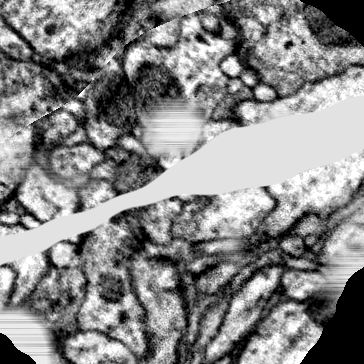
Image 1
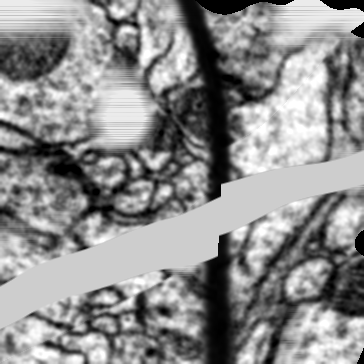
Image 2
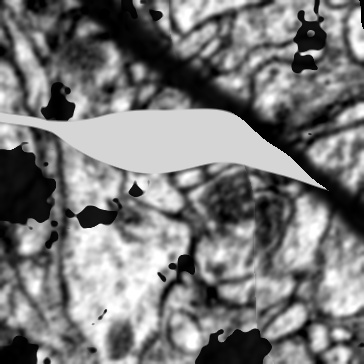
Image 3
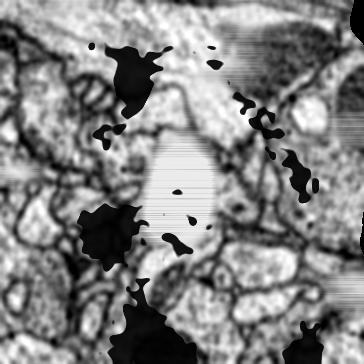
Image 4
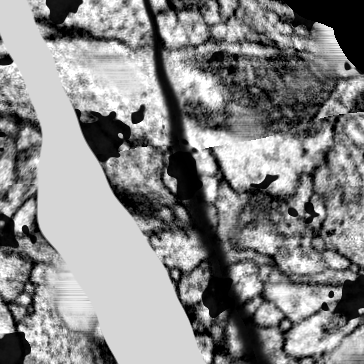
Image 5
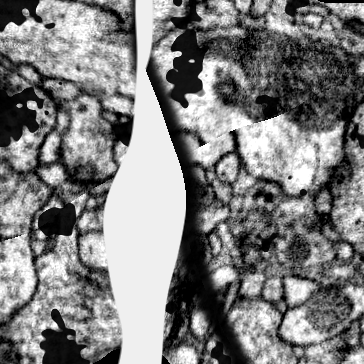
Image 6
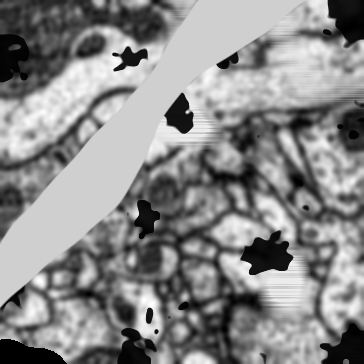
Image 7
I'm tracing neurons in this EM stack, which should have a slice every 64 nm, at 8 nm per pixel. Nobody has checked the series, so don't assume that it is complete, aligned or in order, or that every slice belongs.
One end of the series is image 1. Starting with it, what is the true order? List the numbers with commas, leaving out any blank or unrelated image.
1, 2, 3, 4, 5, 6, 7

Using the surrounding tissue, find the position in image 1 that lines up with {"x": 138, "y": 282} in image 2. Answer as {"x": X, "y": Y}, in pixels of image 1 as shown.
{"x": 47, "y": 201}

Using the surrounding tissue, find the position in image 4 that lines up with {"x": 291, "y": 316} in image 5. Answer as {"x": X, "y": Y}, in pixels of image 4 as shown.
{"x": 241, "y": 282}

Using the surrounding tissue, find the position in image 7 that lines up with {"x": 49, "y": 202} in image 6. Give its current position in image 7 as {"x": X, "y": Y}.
{"x": 279, "y": 205}

